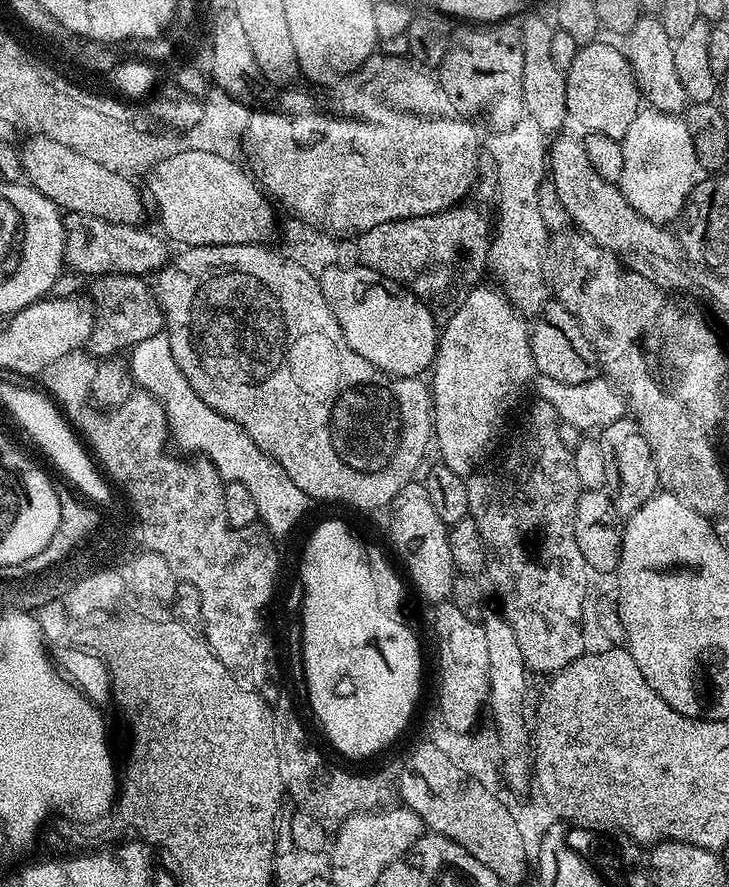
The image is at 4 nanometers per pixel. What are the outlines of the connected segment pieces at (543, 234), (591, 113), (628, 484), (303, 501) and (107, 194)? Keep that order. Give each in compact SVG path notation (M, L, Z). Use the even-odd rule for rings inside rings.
M531 118L519 120L514 126L501 128L491 133L492 141L487 141L486 152L496 163L496 188L500 191L500 218L494 224L494 235L488 245L488 268L497 276L499 287L503 288L513 304L525 314L539 313L550 300L550 280L544 277L544 256L548 252L548 224L540 209L540 187L546 184L550 172L550 140Z
M600 43L579 45L567 65L568 111L585 124L588 132L601 132L623 141L626 130L630 130L630 122L634 122L642 107L640 87L627 55L621 49L619 52L612 44Z
M628 414L605 425L598 439L602 446L602 455L606 458L604 484L607 491L611 493L614 506L620 511L621 517L632 516L651 496L655 496L661 487L650 442L646 442L646 434L642 434L640 423Z
M165 335L151 336L142 342L138 342L136 347L131 349L130 356L132 356L132 364L130 360L130 375L133 381L143 391L150 393L164 407L164 413L168 419L168 431L170 433L171 443L175 447L177 444L184 452L196 452L192 454L199 454L216 469L216 475L225 481L237 480L242 486L246 486L246 490L250 490L250 495L254 497L254 506L256 507L259 523L263 525L268 535L273 538L286 535L307 514L310 497L302 490L298 490L298 486L294 486L294 482L290 482L286 470L282 470L280 463L268 457L249 438L246 430L242 430L242 426L238 426L230 418L218 414L216 410L210 406L206 406L206 402L202 402L194 394L190 384L186 382L186 378L178 370L178 364L174 362L174 356L170 354L169 342Z
M32 134L32 137L30 137L29 140L25 142L24 148L22 144L22 147L19 149L19 154L20 161L24 167L23 179L27 181L31 187L37 188L37 190L41 192L44 197L46 197L50 202L54 202L56 207L63 210L65 213L77 212L77 217L80 218L91 218L93 220L104 220L106 222L114 222L115 224L130 224L133 226L139 225L141 221L143 221L140 219L142 219L144 216L144 204L146 208L145 197L142 195L141 189L139 192L139 190L136 189L130 181L128 181L131 179L129 179L125 173L115 172L114 170L106 170L106 166L98 166L98 162L93 162L91 158L86 158L82 154L78 154L74 150L70 150L70 146L62 146L62 142L54 142L49 136L42 136L39 134Z

